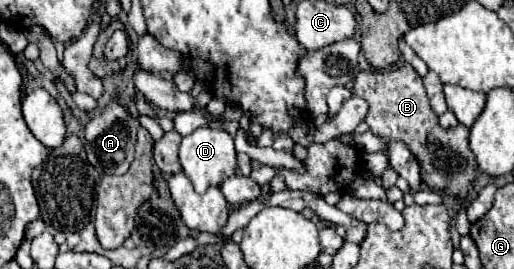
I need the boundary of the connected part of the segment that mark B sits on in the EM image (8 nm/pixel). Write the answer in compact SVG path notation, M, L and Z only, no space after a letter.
M404 63L394 71L360 71L354 79L352 93L368 103L368 125L370 131L388 139L404 141L420 163L420 173L424 173L424 183L446 195L464 197L472 193L476 159L468 147L468 127L456 125L454 129L442 129L436 113L432 113L422 77Z

